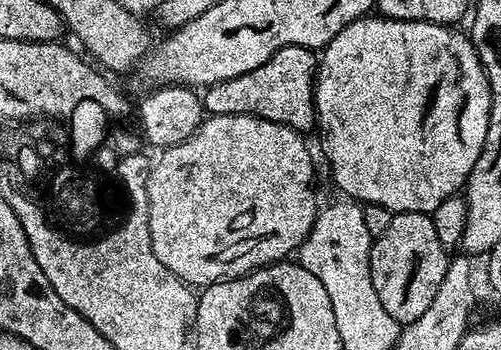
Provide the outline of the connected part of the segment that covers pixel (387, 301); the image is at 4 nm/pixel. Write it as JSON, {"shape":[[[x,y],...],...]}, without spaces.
{"shape":[[[398,212],[390,218],[390,226],[375,237],[370,250],[370,282],[378,293],[386,314],[401,326],[426,314],[430,302],[438,295],[438,286],[446,278],[450,252],[440,241],[433,217],[426,212]]]}

